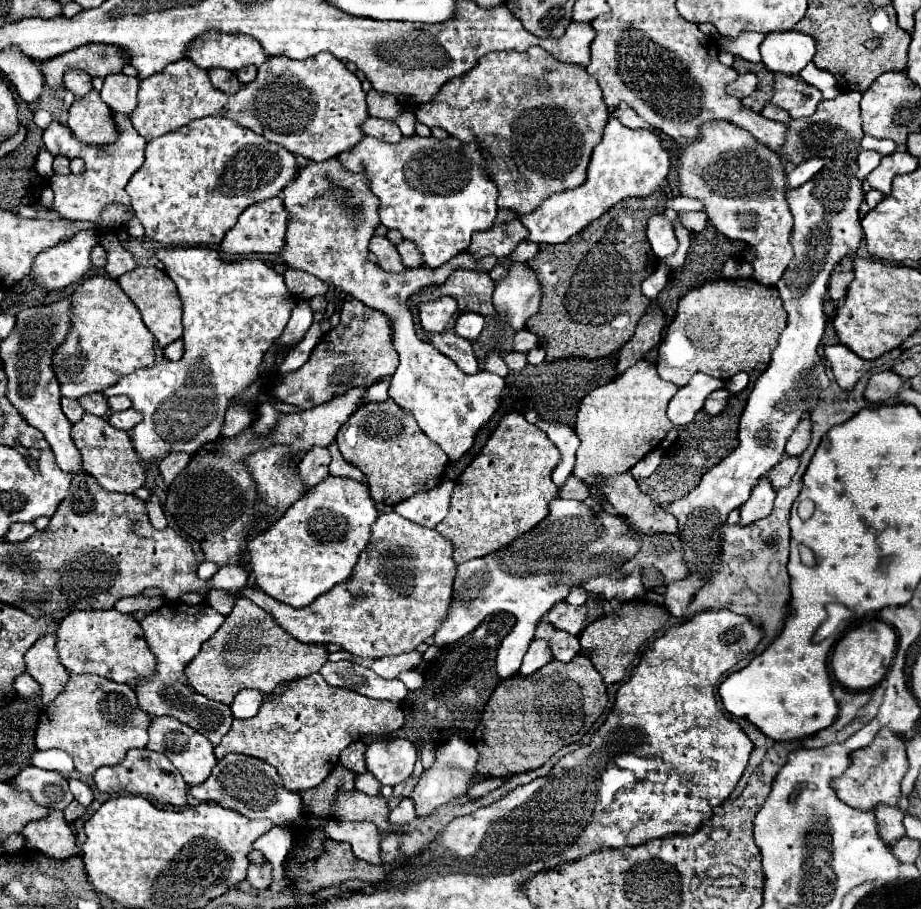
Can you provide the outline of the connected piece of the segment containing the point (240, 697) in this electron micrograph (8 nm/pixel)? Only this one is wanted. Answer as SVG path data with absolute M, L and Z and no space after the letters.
M258 690L238 692L232 706L230 706L234 718L252 718L252 716L256 716L262 700L264 700L264 694L260 694Z

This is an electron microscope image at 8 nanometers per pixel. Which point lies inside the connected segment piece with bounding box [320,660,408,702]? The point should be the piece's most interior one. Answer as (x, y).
(347, 674)

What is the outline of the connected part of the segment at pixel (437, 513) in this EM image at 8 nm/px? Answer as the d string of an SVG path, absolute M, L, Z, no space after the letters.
M442 480L436 488L414 494L408 500L402 500L400 504L394 506L394 512L424 528L436 528L436 524L448 514L448 500L452 496L452 490L454 482Z

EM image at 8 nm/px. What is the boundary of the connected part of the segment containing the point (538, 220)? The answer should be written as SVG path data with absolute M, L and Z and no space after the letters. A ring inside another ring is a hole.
M610 118L610 122L604 128L602 142L594 148L588 166L588 180L574 190L552 194L532 214L522 216L522 224L530 232L528 238L536 244L568 242L592 220L600 218L606 210L610 210L614 202L620 202L630 196L650 196L656 190L660 190L668 170L670 154L662 148L660 138L654 132L630 130L622 126L616 118Z

